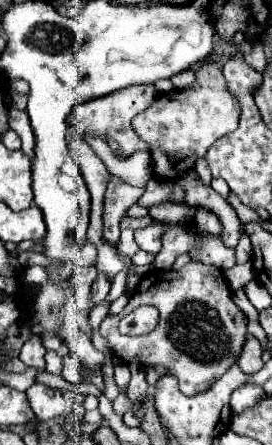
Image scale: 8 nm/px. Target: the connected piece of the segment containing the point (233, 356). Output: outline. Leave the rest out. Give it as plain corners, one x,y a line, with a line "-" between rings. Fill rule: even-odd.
191,261
179,271
149,271
139,281
125,309
115,317
105,317
99,331
121,361
139,359
145,367
155,365
161,375
175,375
185,395
193,395
209,389
237,361
247,335
247,317
233,303
223,271
-
141,305
159,309
157,327
147,335
121,335
117,329
119,319

